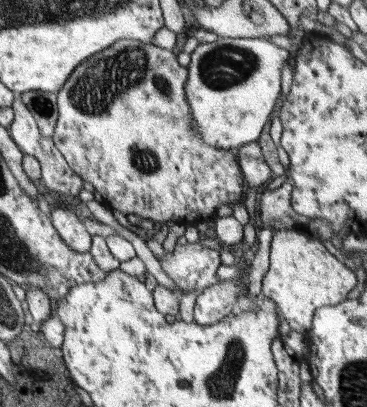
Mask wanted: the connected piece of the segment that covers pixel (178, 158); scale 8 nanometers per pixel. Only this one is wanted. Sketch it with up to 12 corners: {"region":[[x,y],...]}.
{"region":[[119,39],[57,92],[53,142],[113,210],[212,221],[246,183],[177,53]]}

